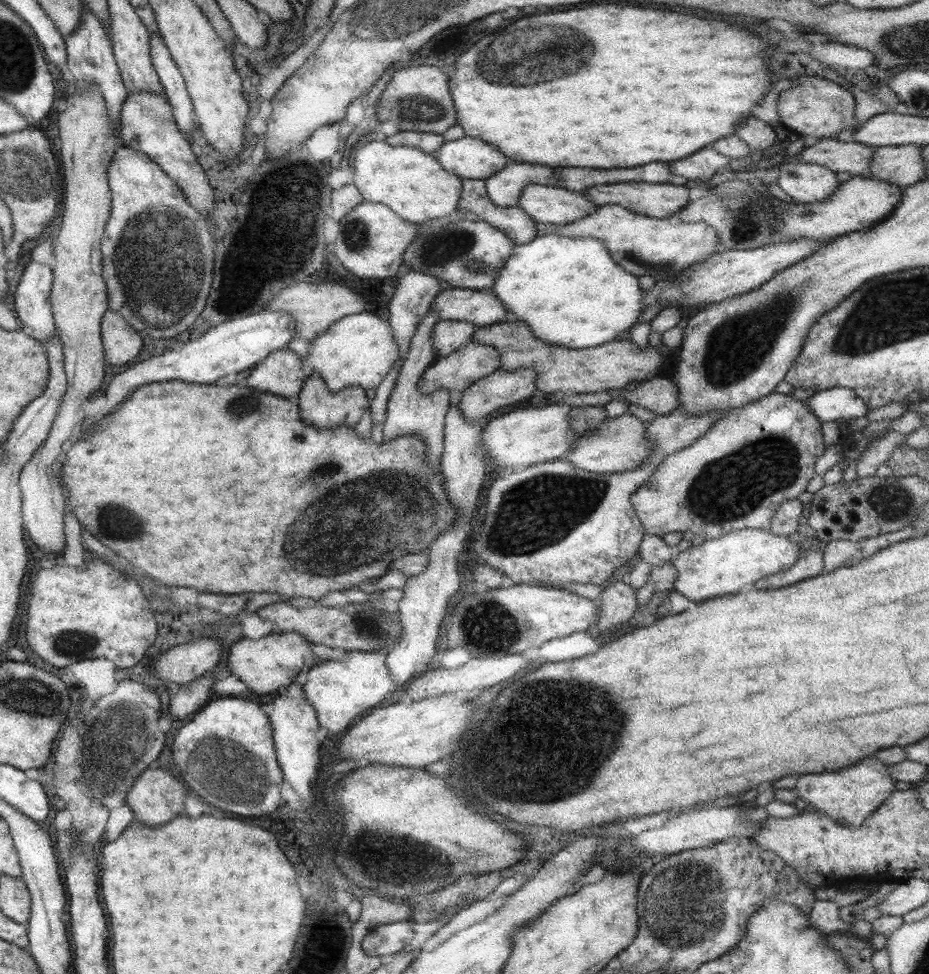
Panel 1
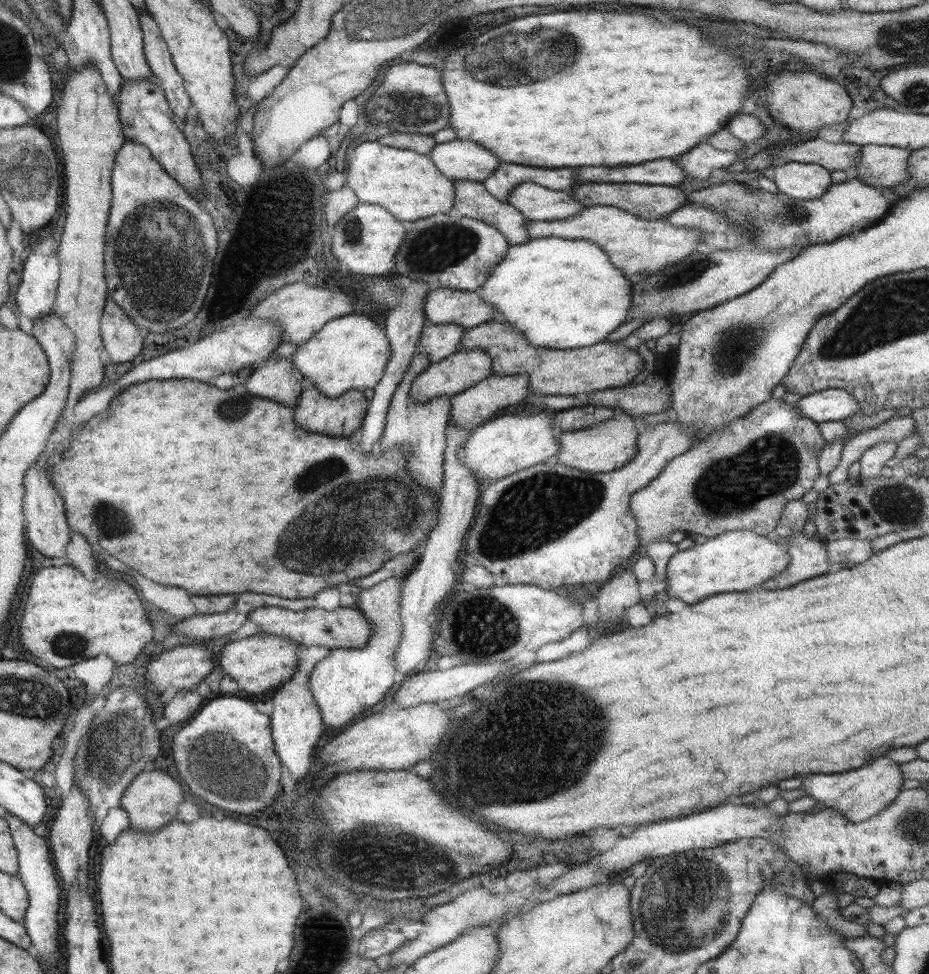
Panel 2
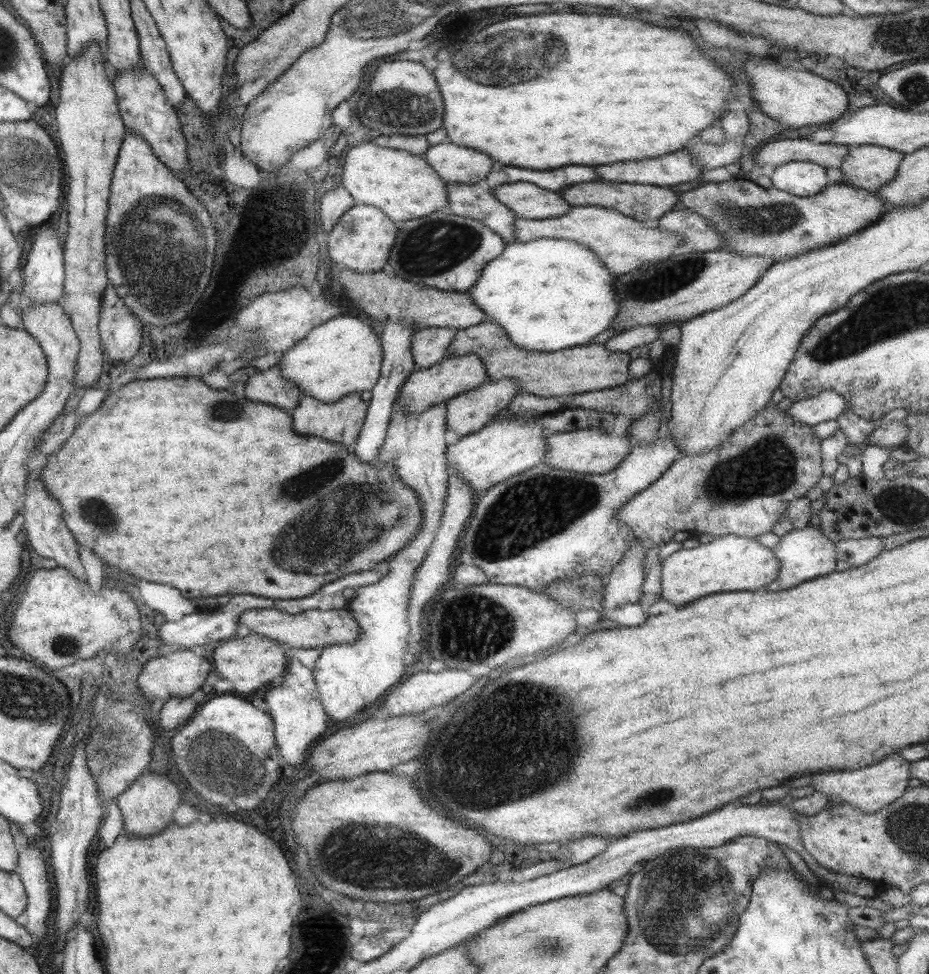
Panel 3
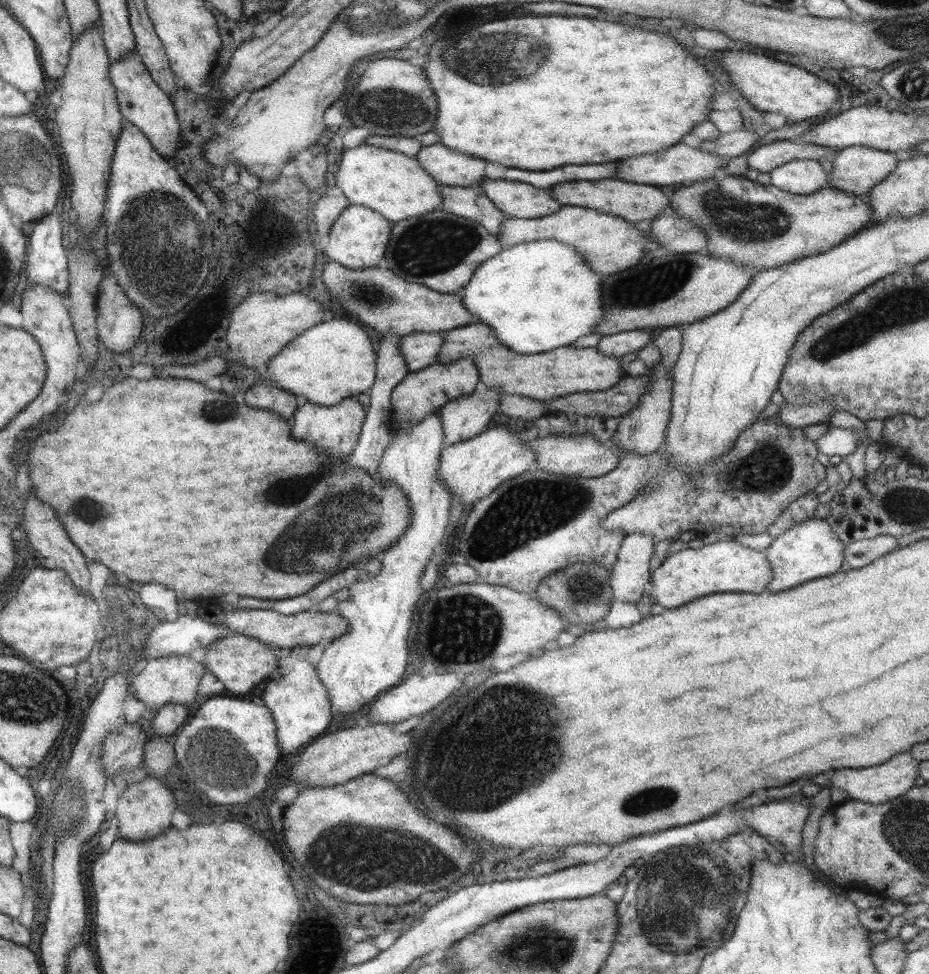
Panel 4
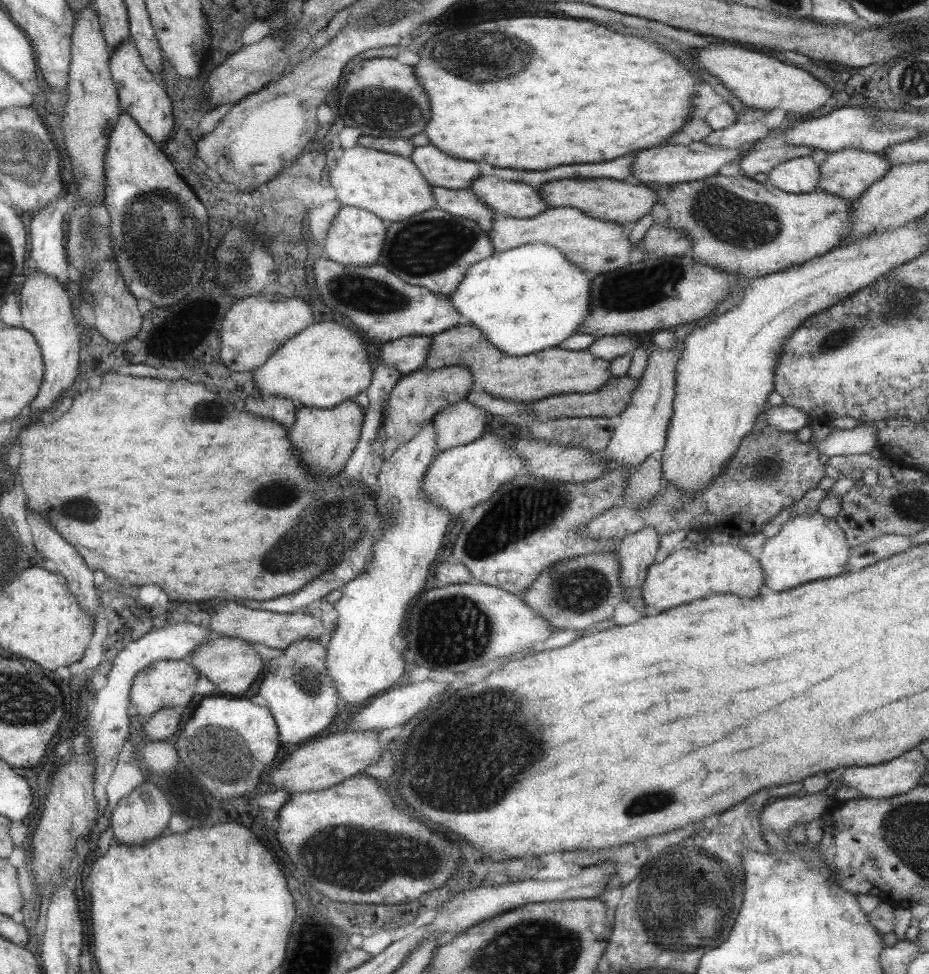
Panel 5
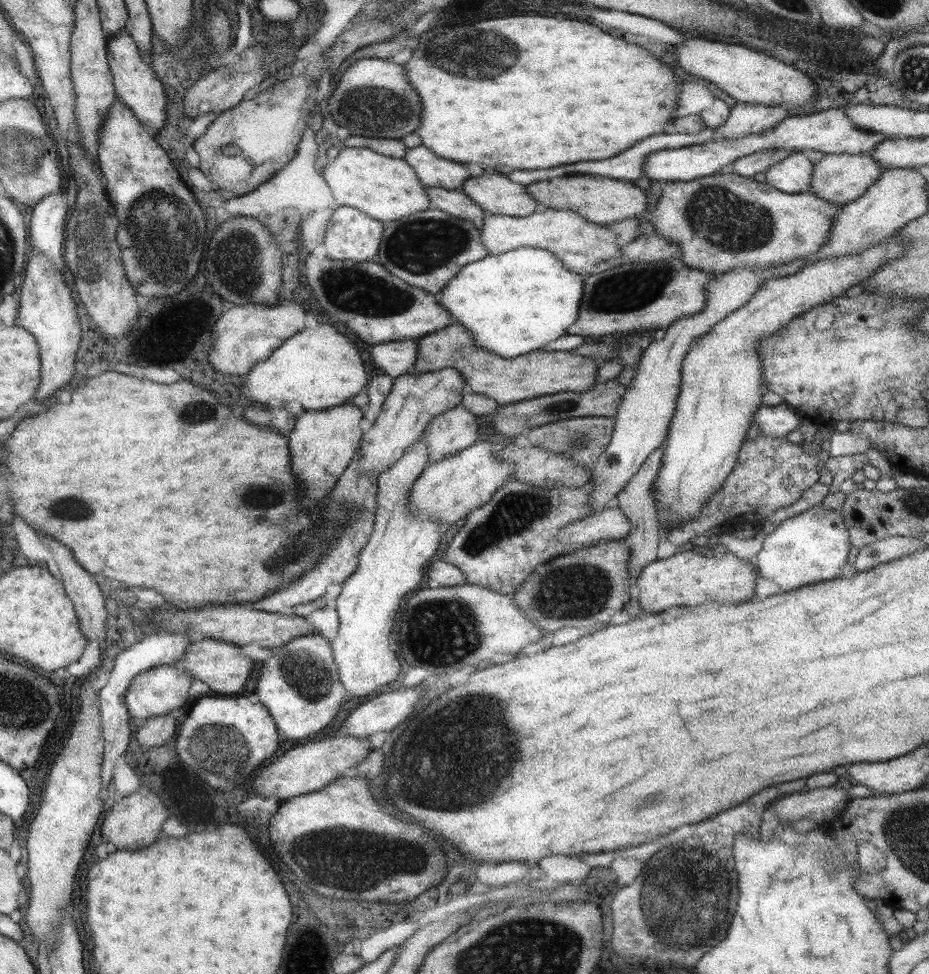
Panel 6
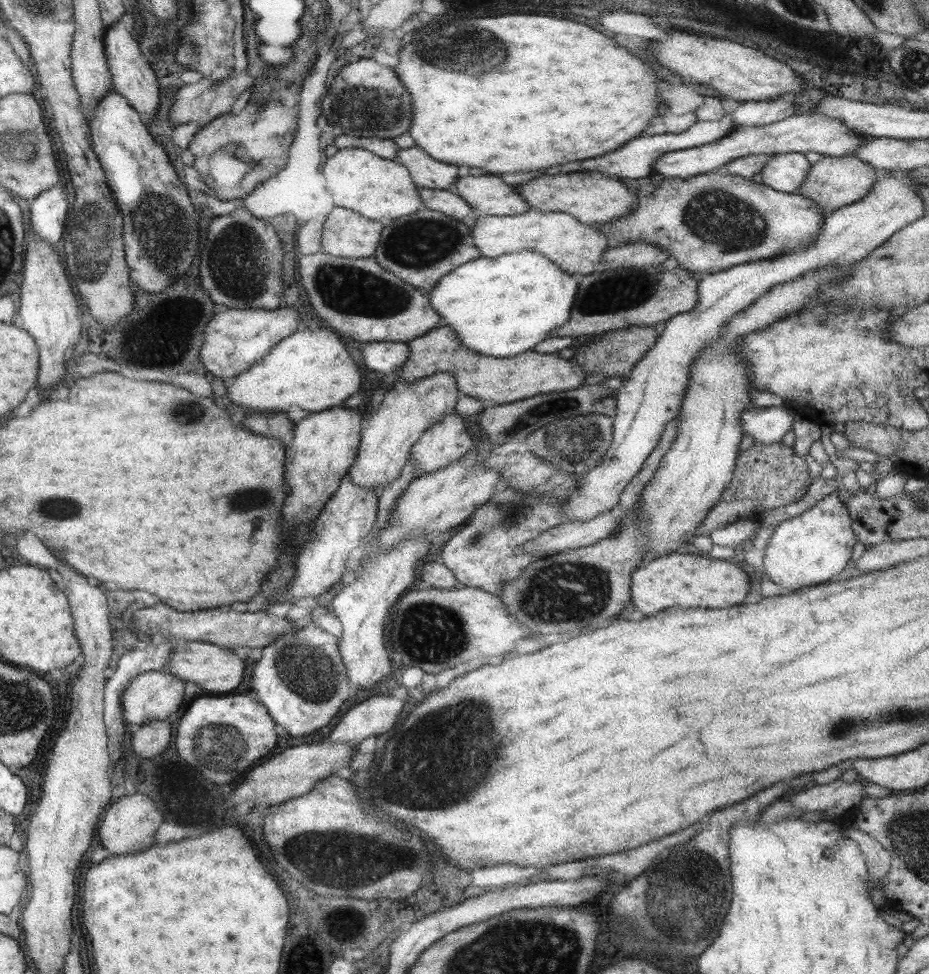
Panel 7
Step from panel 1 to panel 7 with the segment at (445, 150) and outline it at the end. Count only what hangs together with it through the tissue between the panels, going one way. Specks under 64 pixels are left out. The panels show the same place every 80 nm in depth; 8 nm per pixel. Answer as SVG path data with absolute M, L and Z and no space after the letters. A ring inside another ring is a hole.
M401 148L393 159L407 169L417 187L450 190L451 184L457 180L455 166L435 162L421 148Z

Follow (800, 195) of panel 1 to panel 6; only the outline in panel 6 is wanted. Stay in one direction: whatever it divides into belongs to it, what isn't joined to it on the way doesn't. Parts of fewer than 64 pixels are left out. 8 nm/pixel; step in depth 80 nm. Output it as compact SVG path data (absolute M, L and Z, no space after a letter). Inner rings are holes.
M793 151L767 168L765 183L787 194L808 192L813 165L804 152Z

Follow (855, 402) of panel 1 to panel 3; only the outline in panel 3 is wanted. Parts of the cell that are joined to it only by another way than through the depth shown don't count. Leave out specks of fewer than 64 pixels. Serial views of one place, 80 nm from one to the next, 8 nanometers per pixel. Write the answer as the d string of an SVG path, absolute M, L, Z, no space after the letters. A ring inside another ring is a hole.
M822 390L811 398L792 402L786 413L795 421L809 426L836 419L846 408L845 400L832 390Z

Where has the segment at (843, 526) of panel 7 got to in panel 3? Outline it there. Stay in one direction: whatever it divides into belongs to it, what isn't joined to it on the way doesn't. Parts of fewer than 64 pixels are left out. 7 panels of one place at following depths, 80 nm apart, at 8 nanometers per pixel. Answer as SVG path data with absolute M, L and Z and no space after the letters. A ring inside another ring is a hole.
M808 524L799 530L790 530L783 536L780 536L779 542L773 548L773 554L779 561L779 570L775 580L772 580L765 586L768 591L779 591L799 583L813 580L817 577L825 576L836 569L839 569L839 561L836 557L835 542L827 540L824 532L819 526L812 526Z

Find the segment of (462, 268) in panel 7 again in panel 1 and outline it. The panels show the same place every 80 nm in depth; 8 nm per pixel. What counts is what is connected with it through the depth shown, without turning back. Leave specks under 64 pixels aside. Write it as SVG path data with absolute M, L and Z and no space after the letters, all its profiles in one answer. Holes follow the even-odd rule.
M545 234L537 235L531 242L527 244L513 245L511 247L511 254L504 262L504 268L499 271L497 278L492 282L489 288L484 291L489 291L497 297L497 300L504 306L507 314L510 317L524 322L531 330L531 334L534 334L535 338L546 342L547 344L555 344L557 346L565 346L573 349L589 349L590 347L599 346L606 342L612 341L622 331L635 324L637 317L642 310L641 304L639 304L642 296L642 290L637 286L637 276L623 270L607 252L606 246L599 242L596 238L567 238L565 236L559 236L558 234Z

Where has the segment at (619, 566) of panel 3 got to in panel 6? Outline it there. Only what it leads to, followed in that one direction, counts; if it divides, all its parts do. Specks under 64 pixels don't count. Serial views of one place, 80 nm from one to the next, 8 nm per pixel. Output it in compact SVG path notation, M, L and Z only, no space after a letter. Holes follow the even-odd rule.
M665 442L661 443L655 450L652 450L645 462L637 469L637 472L625 483L623 489L616 495L619 503L619 511L625 513L625 517L631 523L631 528L625 537L627 552L630 552L628 568L630 576L636 577L638 572L650 562L656 560L656 549L659 538L658 520L655 517L658 503L653 499L653 482L657 480L658 465L661 462Z

